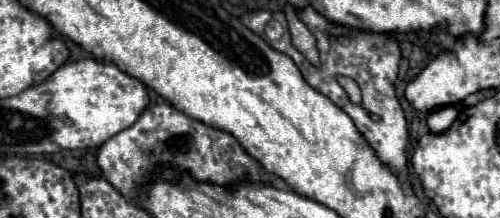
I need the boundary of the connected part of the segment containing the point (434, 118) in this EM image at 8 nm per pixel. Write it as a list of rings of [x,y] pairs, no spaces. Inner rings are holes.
[[[444,107],[428,115],[428,127],[432,133],[442,133],[442,129],[448,129],[452,121],[456,119],[458,109],[456,107]]]

